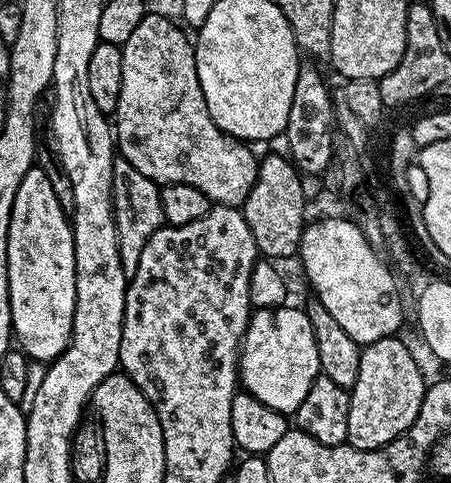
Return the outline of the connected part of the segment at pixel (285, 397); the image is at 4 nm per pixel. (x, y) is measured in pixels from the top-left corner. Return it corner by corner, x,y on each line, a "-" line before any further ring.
285,303
273,309
256,309
249,316
238,366
243,392
254,395
266,407
274,407
274,411
292,415
318,376
318,343
314,343
314,331
303,308
295,309
292,303

